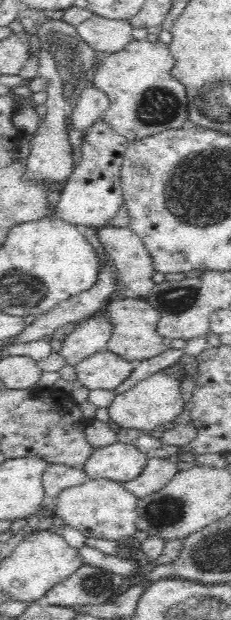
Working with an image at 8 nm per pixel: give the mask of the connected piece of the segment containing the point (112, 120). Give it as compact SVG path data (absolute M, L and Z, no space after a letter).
M148 38L133 39L122 51L109 53L106 58L96 66L93 84L106 93L109 98L109 108L102 113L104 119L114 132L122 135L129 142L135 139L158 135L162 131L176 130L188 126L189 111L186 89L180 81L172 77L170 71L174 67L174 57L169 53L169 44L158 39L154 42Z

